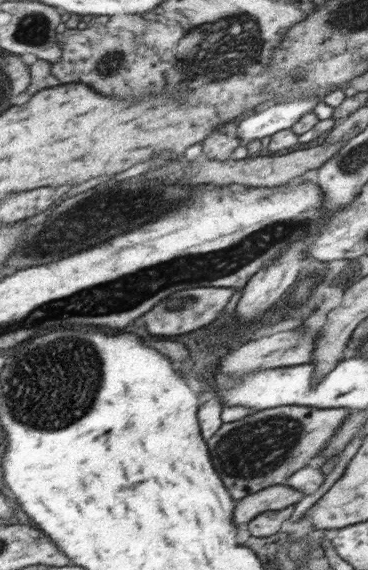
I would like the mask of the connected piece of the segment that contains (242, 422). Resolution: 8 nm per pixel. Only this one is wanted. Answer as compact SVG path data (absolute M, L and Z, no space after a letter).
M298 405L258 410L254 414L246 415L239 420L222 423L207 439L207 451L210 453L211 463L222 477L223 486L230 492L231 497L242 499L266 487L284 483L287 477L294 474L295 471L313 464L316 455L334 437L335 432L349 413L351 411L345 408L325 410Z

